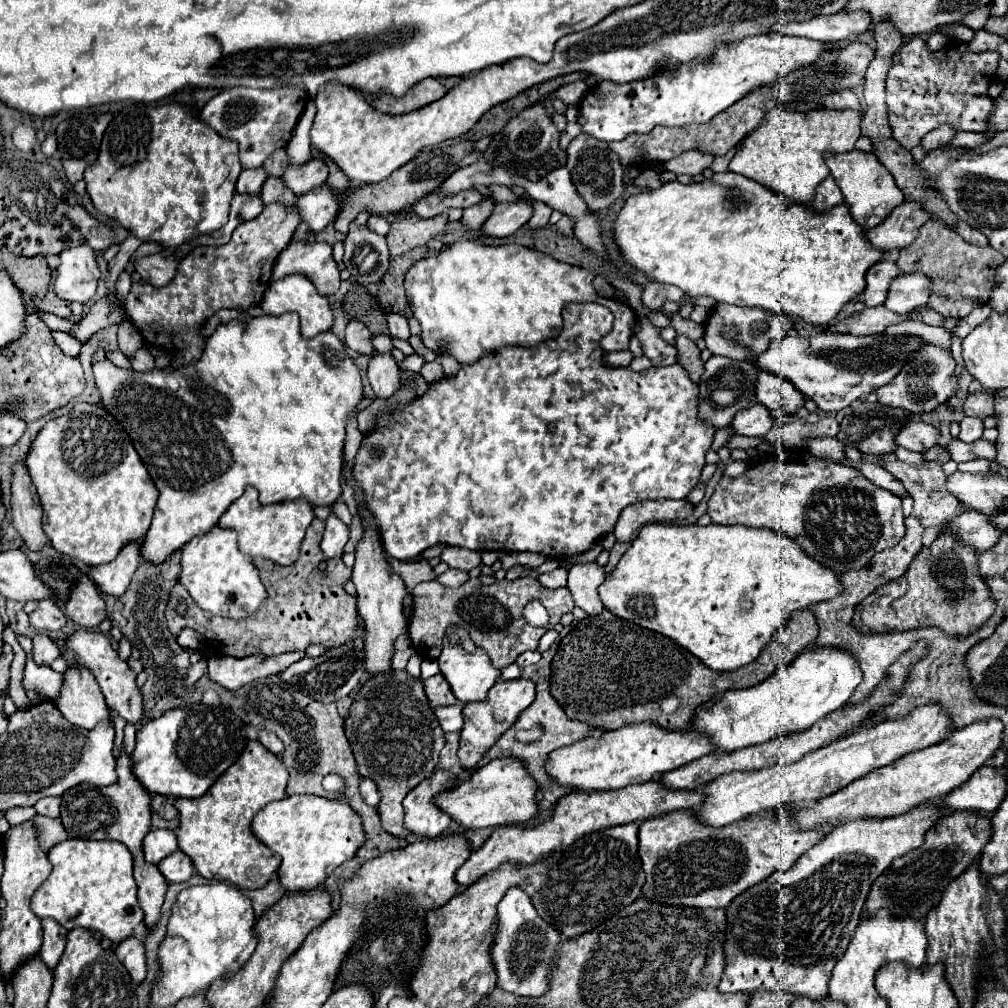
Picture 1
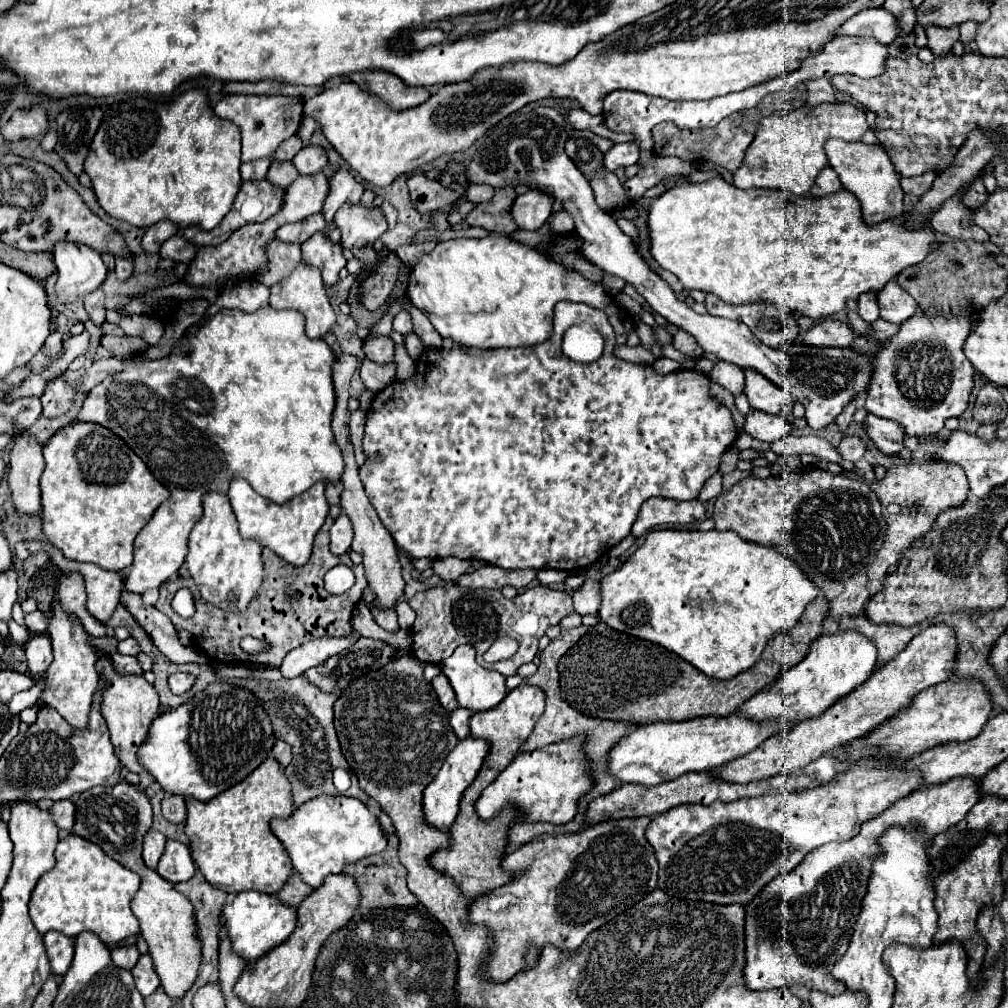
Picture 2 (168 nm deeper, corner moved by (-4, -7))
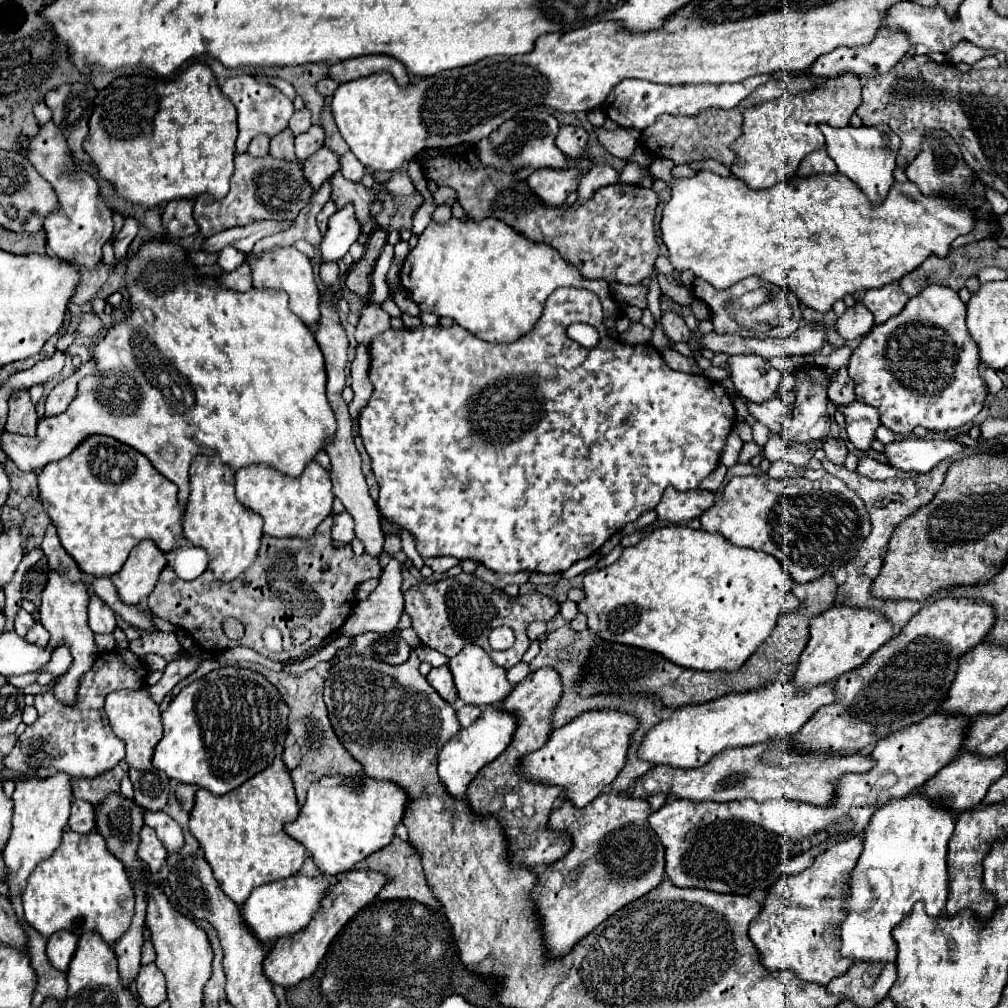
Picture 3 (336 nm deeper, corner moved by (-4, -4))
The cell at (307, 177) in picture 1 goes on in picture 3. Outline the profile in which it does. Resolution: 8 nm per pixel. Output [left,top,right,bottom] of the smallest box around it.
[295,126,325,160]

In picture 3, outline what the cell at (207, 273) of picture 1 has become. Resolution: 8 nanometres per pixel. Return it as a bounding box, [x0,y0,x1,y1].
[303,146,339,190]

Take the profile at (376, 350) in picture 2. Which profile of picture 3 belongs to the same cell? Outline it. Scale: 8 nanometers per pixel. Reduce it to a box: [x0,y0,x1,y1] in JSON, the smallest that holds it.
[355,302,389,344]

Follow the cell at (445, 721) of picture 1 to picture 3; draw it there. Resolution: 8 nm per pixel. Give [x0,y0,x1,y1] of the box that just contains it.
[457,706,481,728]

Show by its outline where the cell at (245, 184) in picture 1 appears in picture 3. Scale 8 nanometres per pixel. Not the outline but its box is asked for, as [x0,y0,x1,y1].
[249,136,269,156]

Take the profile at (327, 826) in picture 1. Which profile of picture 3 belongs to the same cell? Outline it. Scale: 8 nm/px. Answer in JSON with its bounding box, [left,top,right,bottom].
[285,774,407,876]

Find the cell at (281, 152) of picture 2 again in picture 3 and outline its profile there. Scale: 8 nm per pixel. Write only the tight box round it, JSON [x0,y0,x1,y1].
[289,108,311,134]

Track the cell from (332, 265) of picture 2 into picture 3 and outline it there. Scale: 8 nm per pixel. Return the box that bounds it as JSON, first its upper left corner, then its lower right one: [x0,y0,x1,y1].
[321,204,361,262]

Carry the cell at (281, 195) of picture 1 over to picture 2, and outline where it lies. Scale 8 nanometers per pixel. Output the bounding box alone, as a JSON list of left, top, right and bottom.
[267,163,297,187]

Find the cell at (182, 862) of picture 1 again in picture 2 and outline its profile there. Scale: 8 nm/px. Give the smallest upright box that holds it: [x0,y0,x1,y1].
[157,839,195,885]

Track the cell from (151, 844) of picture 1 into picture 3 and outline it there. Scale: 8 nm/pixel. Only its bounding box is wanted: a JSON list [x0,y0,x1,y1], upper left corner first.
[137,826,167,874]

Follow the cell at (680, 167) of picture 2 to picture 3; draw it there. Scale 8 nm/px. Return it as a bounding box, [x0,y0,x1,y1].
[595,128,639,160]

